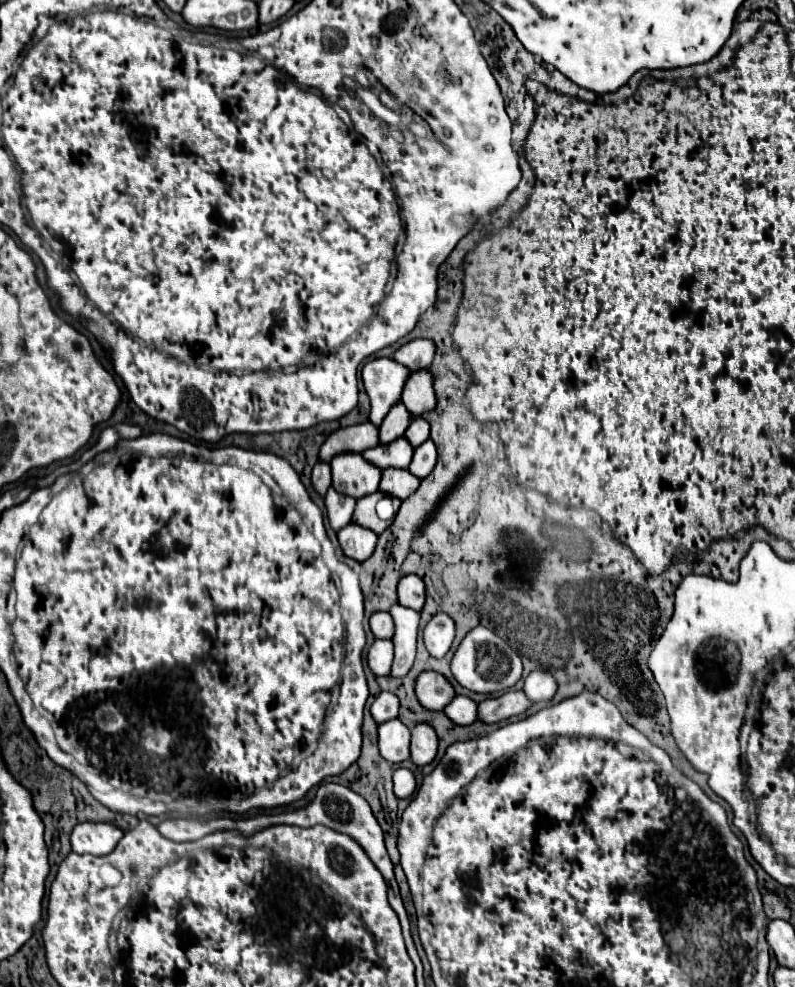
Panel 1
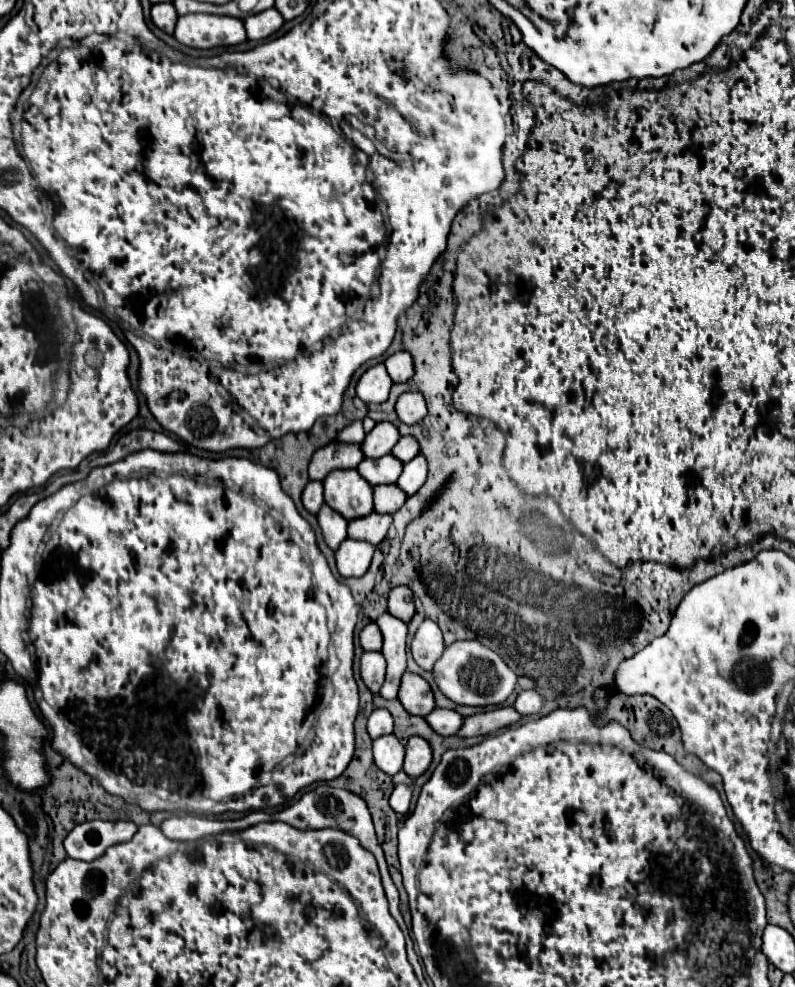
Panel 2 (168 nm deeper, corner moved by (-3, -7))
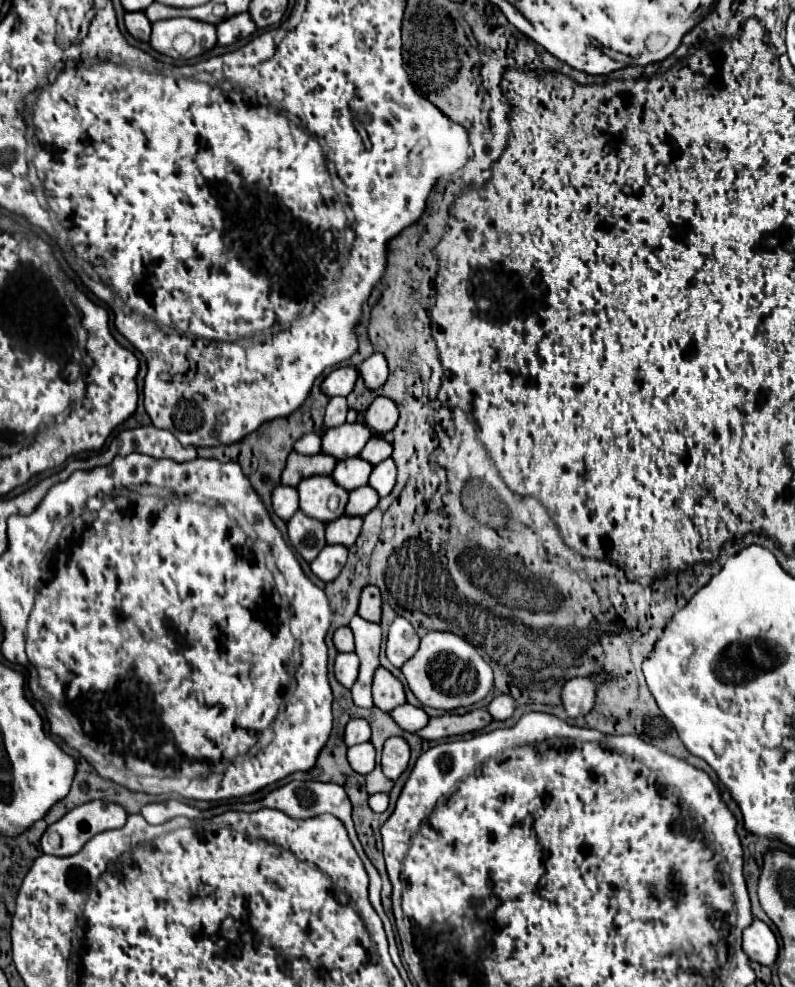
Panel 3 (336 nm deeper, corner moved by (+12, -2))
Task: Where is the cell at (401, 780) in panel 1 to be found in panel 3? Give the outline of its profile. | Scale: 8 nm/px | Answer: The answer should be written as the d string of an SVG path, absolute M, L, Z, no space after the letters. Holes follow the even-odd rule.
M375 793L375 795L369 797L369 807L375 813L383 813L387 809L387 803L389 803L389 797L385 793Z

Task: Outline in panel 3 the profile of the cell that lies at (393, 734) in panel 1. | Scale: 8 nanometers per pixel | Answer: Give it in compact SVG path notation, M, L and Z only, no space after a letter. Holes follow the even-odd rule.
M367 741L367 743L361 743L357 747L349 747L347 761L349 761L349 765L355 773L369 775L375 769L375 749L373 749L373 745Z

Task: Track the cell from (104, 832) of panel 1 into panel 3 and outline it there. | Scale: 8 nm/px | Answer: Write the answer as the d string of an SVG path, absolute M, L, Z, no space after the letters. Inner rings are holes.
M105 799L83 803L69 811L63 819L53 823L49 831L59 833L61 845L51 847L47 841L47 833L41 839L43 853L55 857L69 857L77 853L93 835L103 833L107 829L119 829L127 821L127 811L119 803L111 803Z

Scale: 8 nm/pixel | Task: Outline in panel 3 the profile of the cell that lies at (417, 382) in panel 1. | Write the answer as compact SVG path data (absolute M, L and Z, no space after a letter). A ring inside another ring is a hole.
M377 397L365 411L365 425L371 429L373 435L383 435L391 431L397 423L397 407L393 401L385 397Z

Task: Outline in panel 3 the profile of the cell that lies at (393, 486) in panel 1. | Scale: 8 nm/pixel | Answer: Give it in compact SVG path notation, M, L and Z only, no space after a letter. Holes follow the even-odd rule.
M359 487L357 491L349 493L349 501L345 507L345 515L355 515L355 517L363 517L367 515L375 505L379 503L379 495L371 489L371 487Z

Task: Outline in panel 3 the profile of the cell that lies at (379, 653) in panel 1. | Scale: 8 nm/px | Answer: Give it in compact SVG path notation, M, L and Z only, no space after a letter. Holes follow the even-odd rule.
M339 653L335 657L335 663L333 663L333 673L335 673L335 679L343 685L343 687L351 687L357 679L357 655L353 653Z

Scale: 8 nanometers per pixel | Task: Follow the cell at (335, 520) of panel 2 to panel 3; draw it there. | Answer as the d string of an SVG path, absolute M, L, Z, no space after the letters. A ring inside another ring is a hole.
M301 511L287 521L287 535L291 547L309 563L325 547L325 525L317 523L317 519L301 515Z

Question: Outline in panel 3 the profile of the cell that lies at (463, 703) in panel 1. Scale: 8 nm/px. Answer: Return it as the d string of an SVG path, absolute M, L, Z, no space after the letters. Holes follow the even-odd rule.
M409 703L395 707L393 711L389 711L389 717L403 729L409 733L417 733L421 727L425 727L425 723L429 721L427 713L419 707L413 707Z

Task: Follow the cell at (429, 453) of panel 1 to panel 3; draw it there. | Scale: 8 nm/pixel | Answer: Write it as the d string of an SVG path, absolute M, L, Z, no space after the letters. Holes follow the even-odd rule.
M385 459L385 461L381 461L381 463L377 463L377 465L373 467L367 485L373 487L379 497L385 497L385 495L389 495L389 491L393 489L395 477L397 477L397 469L395 469L393 459Z

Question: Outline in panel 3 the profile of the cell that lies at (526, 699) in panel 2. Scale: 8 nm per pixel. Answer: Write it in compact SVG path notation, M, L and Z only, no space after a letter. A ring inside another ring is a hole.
M497 695L489 705L487 705L487 711L489 715L495 719L495 721L505 721L513 715L515 711L515 703L513 699L509 699L509 695Z

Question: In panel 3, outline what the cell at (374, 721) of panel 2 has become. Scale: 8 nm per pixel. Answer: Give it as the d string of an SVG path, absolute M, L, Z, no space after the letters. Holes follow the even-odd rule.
M351 719L345 727L345 743L347 747L353 747L357 743L365 743L371 737L371 727L365 723L365 719Z

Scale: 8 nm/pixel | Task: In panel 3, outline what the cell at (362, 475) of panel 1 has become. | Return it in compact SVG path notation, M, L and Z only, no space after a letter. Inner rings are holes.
M319 475L313 479L303 479L297 485L297 493L299 493L299 509L307 517L323 521L323 523L329 523L329 521L341 517L345 511L347 497L349 497L349 493L343 487L339 487L337 483L333 483L331 477L319 477ZM333 495L339 499L339 505L335 511L329 509L329 505L327 505Z

